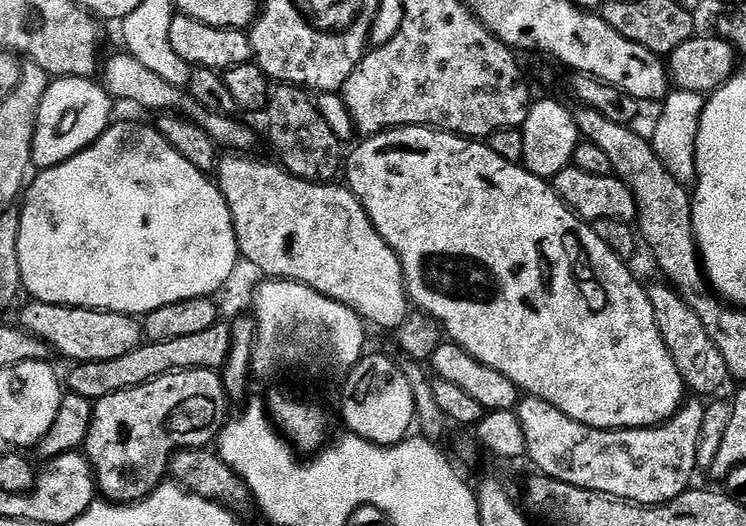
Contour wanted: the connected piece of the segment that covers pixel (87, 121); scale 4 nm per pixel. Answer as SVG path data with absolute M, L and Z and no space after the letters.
M59 77L51 81L35 128L32 143L32 163L35 169L44 171L69 160L91 145L110 126L113 99L101 83L89 77Z

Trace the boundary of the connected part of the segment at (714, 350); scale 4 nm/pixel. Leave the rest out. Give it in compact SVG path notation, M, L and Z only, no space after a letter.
M667 283L651 285L648 288L650 306L654 306L654 318L658 322L658 330L662 334L662 342L666 342L666 350L670 350L670 358L674 358L674 366L678 366L678 374L682 374L685 389L692 388L697 397L712 398L724 383L729 383L726 358L722 358L722 350L714 346L710 334L706 334L706 326L702 326L702 318L686 306L686 302Z

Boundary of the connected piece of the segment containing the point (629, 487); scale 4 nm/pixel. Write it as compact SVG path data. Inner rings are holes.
M525 395L514 411L526 436L527 459L532 459L535 471L549 476L559 484L585 488L591 492L614 494L636 504L665 504L689 491L692 475L698 472L698 434L702 434L702 418L706 404L700 398L688 398L680 409L662 424L652 428L591 428L550 406L537 396Z

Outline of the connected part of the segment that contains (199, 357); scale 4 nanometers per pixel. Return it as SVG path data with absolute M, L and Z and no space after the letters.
M217 322L205 330L203 334L194 334L191 338L170 338L170 342L142 342L130 354L123 358L110 358L110 362L73 363L66 376L68 392L82 394L82 398L93 402L106 398L110 394L118 394L122 390L130 390L150 382L154 378L162 378L171 372L181 372L191 368L205 368L211 372L220 372L228 360L232 345L232 330L227 323Z

